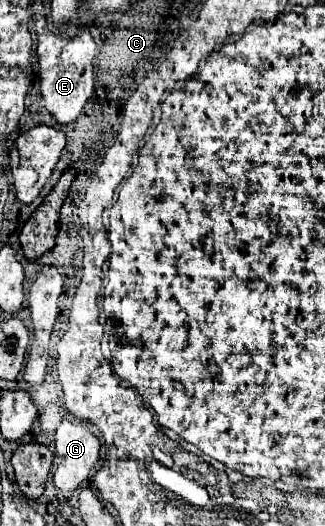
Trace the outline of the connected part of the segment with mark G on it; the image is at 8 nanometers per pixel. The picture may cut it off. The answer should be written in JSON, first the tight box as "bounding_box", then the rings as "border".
{"bounding_box":[47,421,101,496],"border":[[[63,421],[63,423],[59,425],[59,429],[56,430],[53,441],[55,454],[53,453],[53,463],[51,463],[47,480],[52,478],[55,487],[66,496],[75,492],[77,487],[81,487],[85,481],[89,481],[91,471],[95,469],[95,465],[97,465],[99,459],[101,459],[101,453],[99,453],[99,451],[101,451],[101,443],[99,443],[99,439],[97,439],[93,433],[89,433],[87,427],[85,427],[83,423],[79,423],[79,421]]]}

